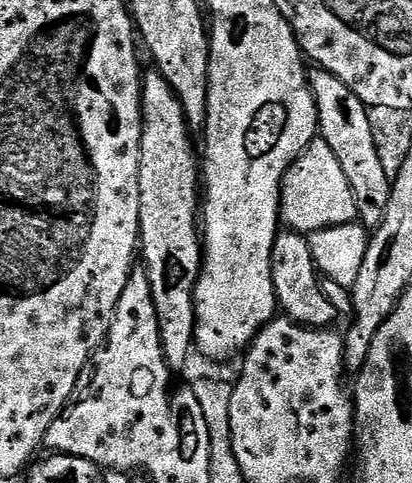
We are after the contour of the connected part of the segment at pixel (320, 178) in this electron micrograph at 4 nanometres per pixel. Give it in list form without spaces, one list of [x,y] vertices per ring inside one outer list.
[[[313,141],[282,176],[279,218],[288,229],[306,236],[321,230],[324,226],[347,224],[357,218],[351,184],[347,184],[347,176],[343,176],[343,168],[339,168],[335,152],[331,152],[331,148],[327,148],[325,142]]]

